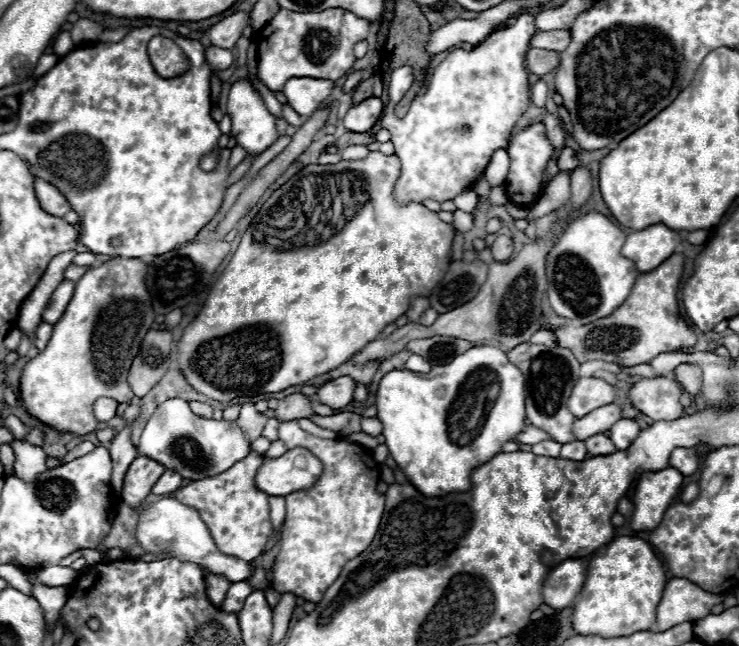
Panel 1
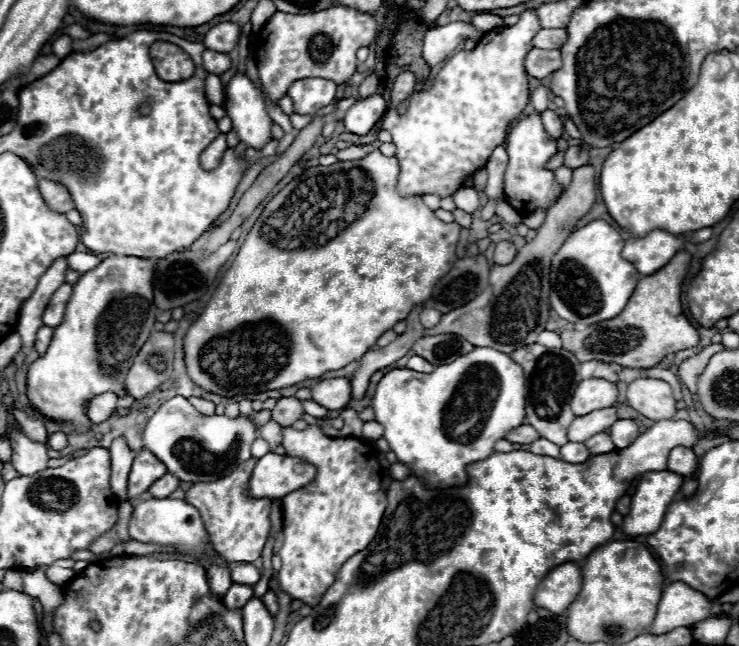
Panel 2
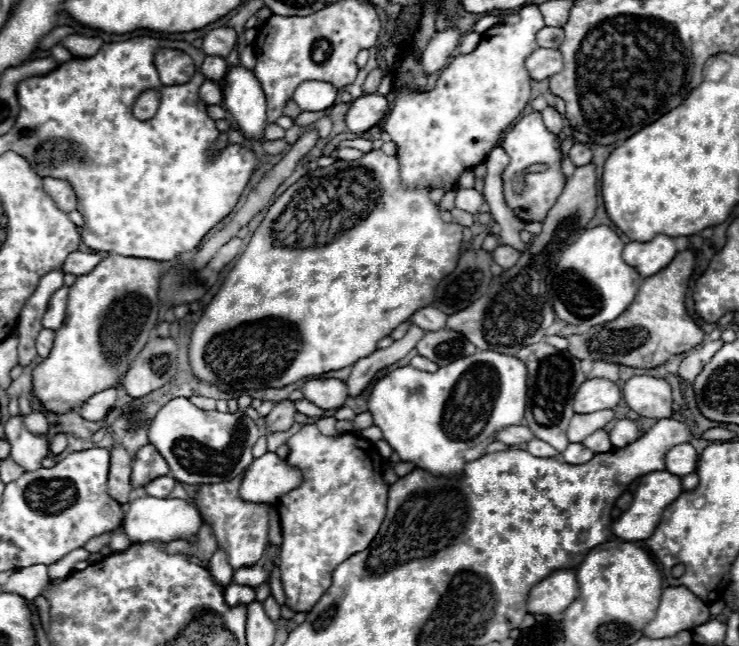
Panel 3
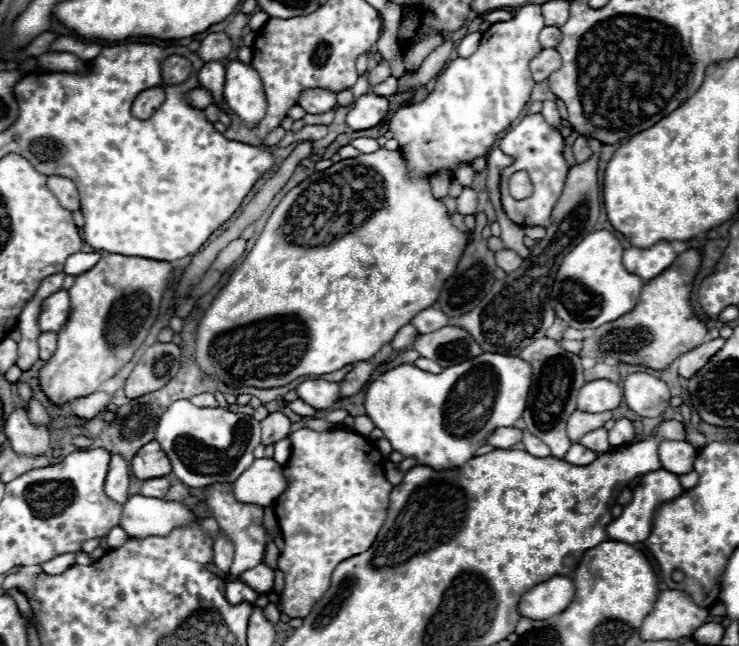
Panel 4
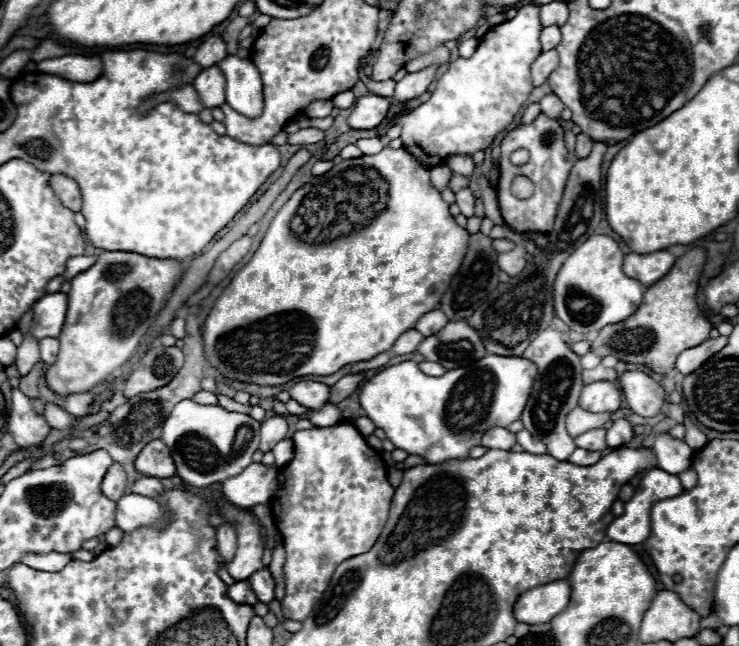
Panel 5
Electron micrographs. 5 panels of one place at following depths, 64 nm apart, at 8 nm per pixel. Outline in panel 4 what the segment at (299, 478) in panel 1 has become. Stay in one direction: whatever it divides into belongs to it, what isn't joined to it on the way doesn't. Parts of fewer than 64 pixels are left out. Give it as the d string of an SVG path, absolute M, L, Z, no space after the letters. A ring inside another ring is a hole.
M268 458L254 460L252 466L232 482L234 498L256 506L270 506L284 490L286 480L282 476L282 466Z

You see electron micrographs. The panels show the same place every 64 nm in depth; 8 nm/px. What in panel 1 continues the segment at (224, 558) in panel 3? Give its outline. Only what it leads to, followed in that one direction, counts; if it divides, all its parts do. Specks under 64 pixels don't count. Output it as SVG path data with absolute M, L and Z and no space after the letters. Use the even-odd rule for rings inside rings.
M212 572L206 574L206 594L208 594L208 598L210 598L210 602L214 606L220 606L222 604L228 588L230 588L230 582L224 576L212 574Z

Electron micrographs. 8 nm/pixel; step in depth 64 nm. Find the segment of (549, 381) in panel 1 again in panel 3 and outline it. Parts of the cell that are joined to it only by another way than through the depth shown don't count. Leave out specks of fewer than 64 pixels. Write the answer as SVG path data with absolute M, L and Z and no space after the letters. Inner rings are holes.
M546 342L524 346L524 350L516 356L528 366L528 402L524 412L528 428L536 438L548 442L558 454L562 454L570 444L566 438L566 428L574 416L574 394L586 380L580 370L580 360L568 350L558 350Z

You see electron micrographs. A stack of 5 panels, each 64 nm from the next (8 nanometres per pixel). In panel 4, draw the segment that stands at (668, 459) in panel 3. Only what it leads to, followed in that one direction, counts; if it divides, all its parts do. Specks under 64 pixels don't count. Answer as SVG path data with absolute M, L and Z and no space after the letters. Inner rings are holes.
M662 440L658 446L658 456L664 470L672 470L672 474L680 476L694 468L696 448L692 448L688 442Z

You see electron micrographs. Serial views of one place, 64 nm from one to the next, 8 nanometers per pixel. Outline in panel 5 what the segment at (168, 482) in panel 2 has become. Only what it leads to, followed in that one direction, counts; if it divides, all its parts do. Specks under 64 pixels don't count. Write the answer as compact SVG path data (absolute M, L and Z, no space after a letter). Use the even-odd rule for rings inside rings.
M142 476L142 478L138 478L138 480L134 482L132 492L134 492L134 494L144 494L144 496L150 496L150 498L156 498L156 496L160 496L160 494L164 492L164 488L162 488L162 484L160 484L158 478Z

